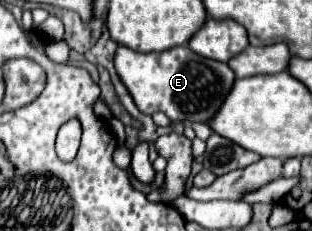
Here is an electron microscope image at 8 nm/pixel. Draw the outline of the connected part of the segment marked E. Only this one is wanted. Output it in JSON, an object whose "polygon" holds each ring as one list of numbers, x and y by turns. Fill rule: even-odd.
{"polygon":[[119,46,115,50,115,70,133,100,147,100,149,104,157,100,157,112,163,112,171,122,209,122,235,82,235,74,227,64,203,58,187,46,149,54]]}

